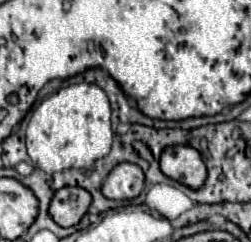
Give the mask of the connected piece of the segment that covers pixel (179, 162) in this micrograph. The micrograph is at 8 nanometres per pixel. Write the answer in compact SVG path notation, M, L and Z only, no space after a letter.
M189 145L167 147L161 155L161 171L169 179L179 181L189 189L203 187L207 179L207 169L205 163L201 161L201 155Z

